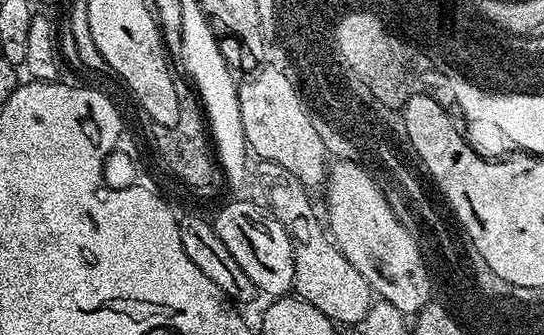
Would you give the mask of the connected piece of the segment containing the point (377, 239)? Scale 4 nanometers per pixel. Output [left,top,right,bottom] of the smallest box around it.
[324,161,432,317]

